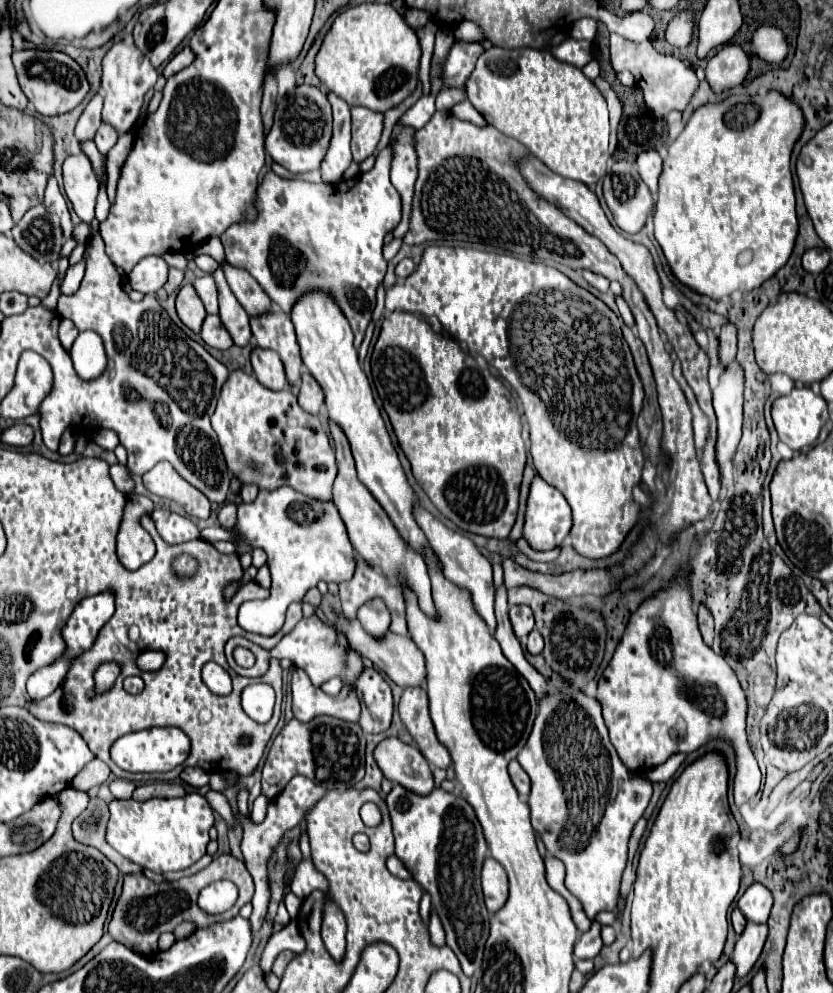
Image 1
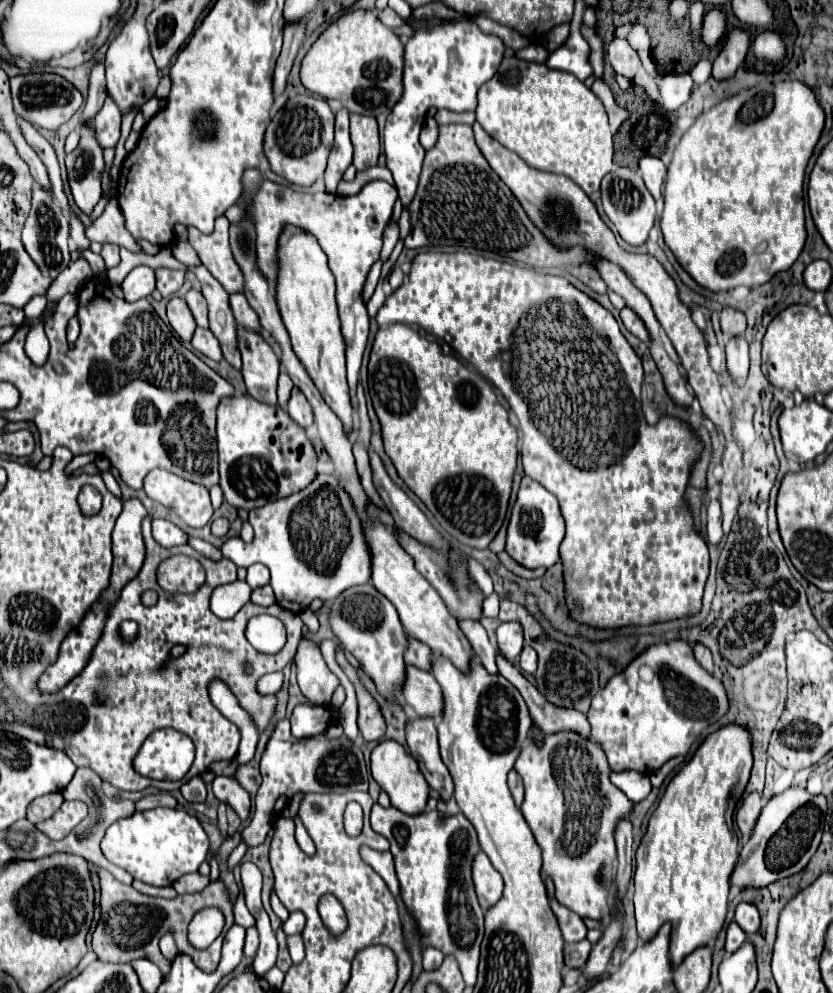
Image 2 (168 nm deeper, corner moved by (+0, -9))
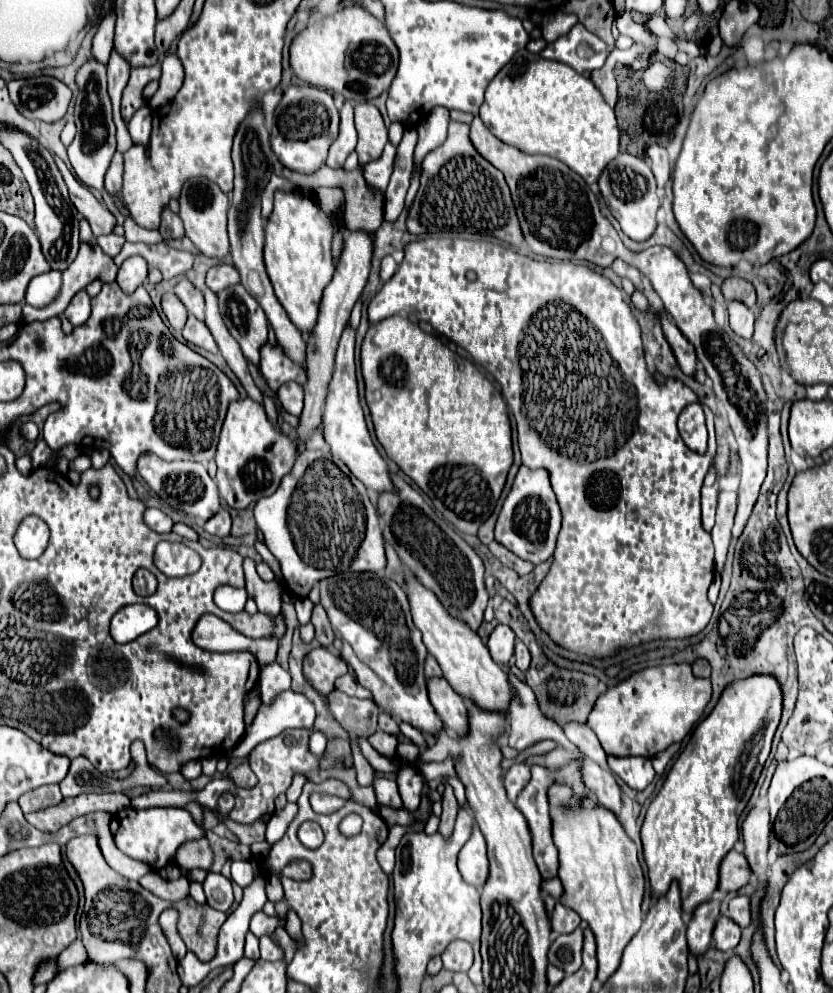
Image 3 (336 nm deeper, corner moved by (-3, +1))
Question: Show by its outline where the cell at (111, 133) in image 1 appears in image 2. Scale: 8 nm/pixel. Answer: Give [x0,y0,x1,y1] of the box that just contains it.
[96,98,120,148]

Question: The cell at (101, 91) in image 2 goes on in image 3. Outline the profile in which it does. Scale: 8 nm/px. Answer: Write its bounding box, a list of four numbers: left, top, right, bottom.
[93,8,115,64]

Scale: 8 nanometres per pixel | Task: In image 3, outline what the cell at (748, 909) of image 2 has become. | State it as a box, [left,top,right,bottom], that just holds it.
[729,896,751,928]

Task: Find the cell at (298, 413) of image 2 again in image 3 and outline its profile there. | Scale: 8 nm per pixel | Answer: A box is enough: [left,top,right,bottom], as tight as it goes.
[277,382,303,416]

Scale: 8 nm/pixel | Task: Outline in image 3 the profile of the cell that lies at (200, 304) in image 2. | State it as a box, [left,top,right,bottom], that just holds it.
[173,278,205,320]

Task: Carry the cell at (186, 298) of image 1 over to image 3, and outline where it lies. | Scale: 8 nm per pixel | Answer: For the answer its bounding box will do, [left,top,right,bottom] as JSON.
[161,292,187,332]

